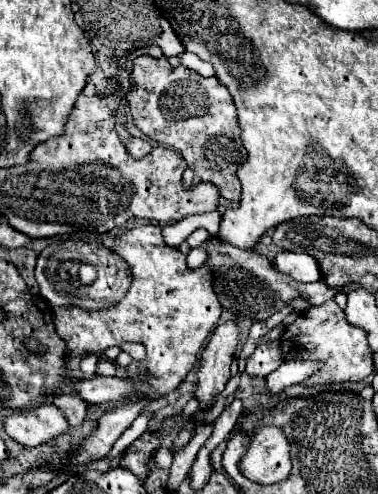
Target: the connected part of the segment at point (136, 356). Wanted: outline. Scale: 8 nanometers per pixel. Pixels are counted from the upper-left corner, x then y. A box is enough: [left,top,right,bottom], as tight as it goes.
[119,342,145,360]

